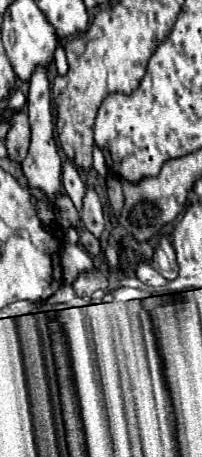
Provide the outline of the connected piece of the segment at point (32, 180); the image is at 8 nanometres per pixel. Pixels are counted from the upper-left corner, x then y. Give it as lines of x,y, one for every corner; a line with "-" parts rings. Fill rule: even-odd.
38,66
30,78
30,92
28,92
28,116
30,116
30,128
32,128
32,142
28,158
22,162
24,176
28,178
28,184
34,188
40,188
46,192
50,200
54,200
56,192
62,184
62,164
58,156
58,148
54,142
54,116
52,116
52,94
50,94
50,80
48,80
48,68

